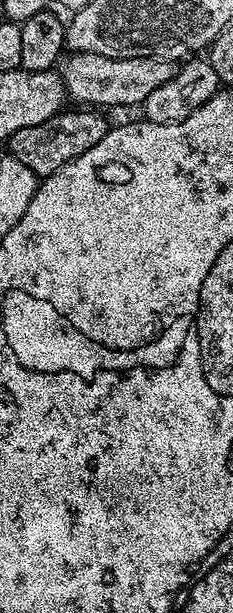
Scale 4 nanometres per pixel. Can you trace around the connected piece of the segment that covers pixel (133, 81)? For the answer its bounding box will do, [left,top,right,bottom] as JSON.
[62,52,177,108]

